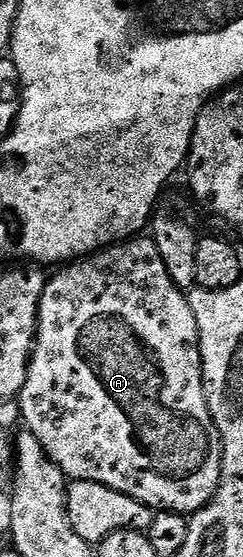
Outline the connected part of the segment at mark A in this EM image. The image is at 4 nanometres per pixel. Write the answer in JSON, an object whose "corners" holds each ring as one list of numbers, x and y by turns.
{"corners":[[141,237,106,246,92,255,78,258,62,266,58,270,61,272,46,282,37,314,37,341,33,345,33,355,29,358,27,381,19,396,21,419,24,426,31,433,35,433,35,437,39,437,45,452,61,466,70,480,86,479,102,483,135,501,144,503,150,509,177,511,180,515,188,516,206,507,221,484,221,438,211,417,211,409,207,405,195,313,191,309,186,292,178,288,168,275,167,265,164,264,152,238,137,238]]}

